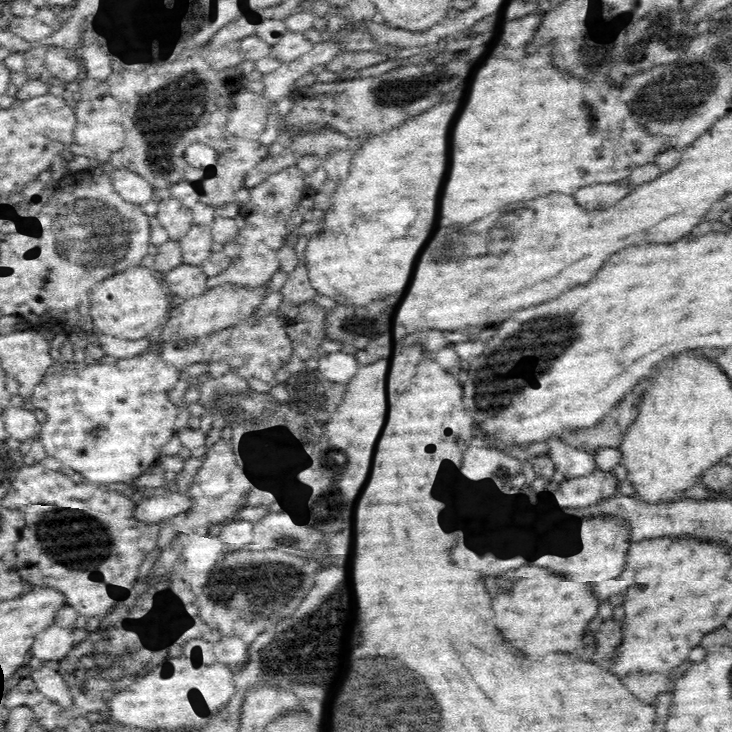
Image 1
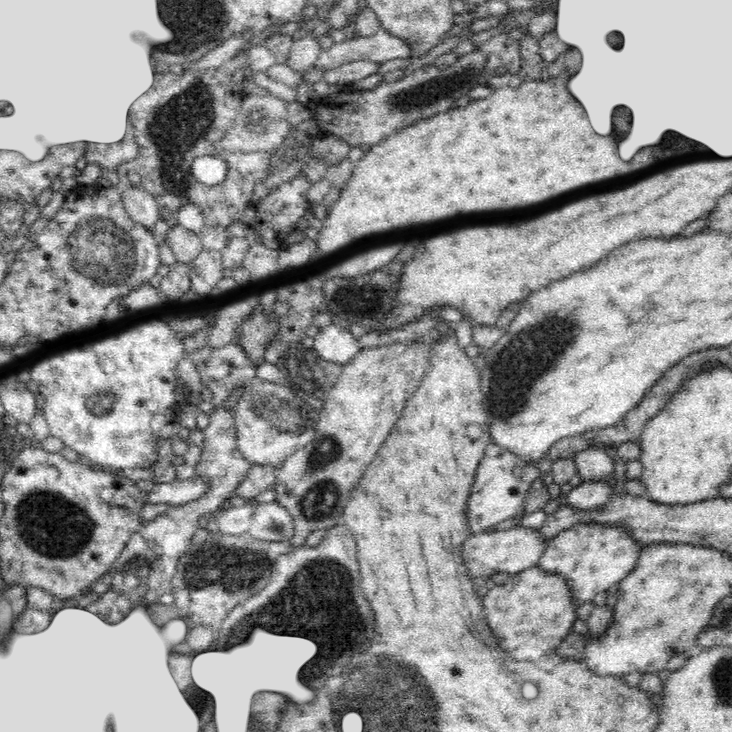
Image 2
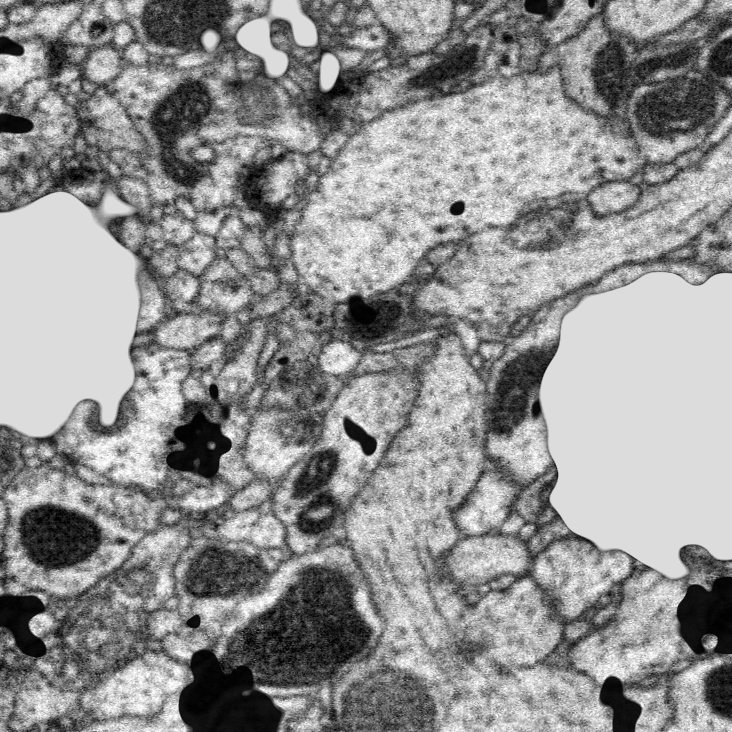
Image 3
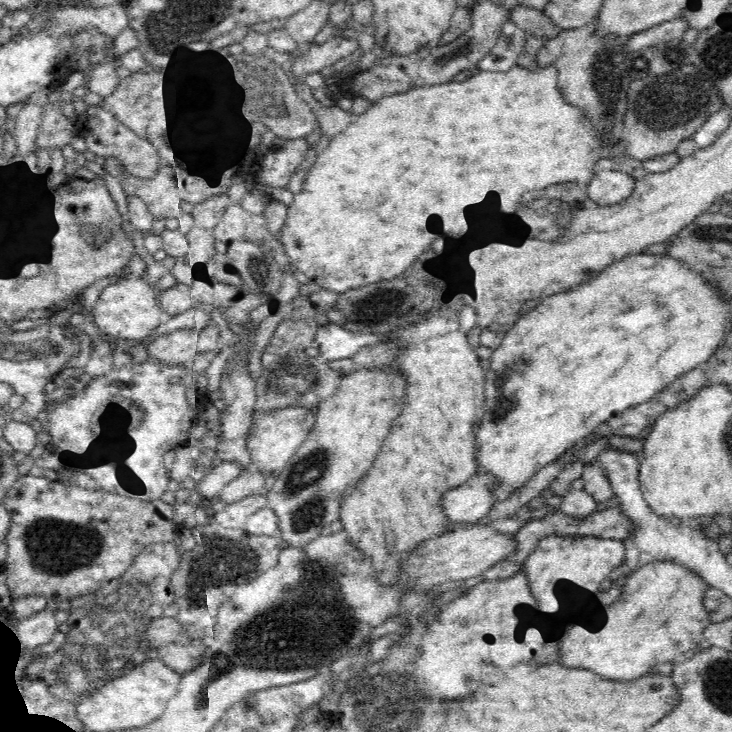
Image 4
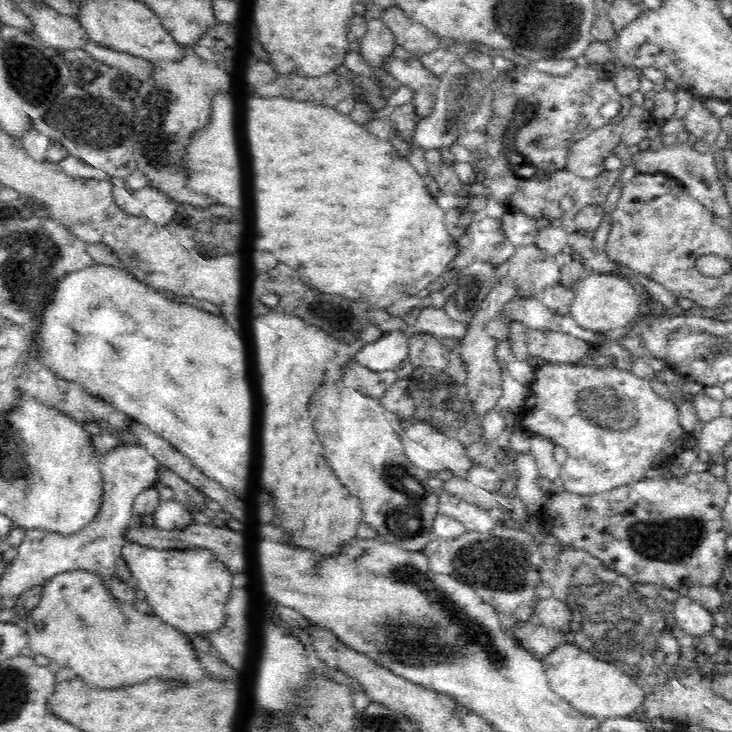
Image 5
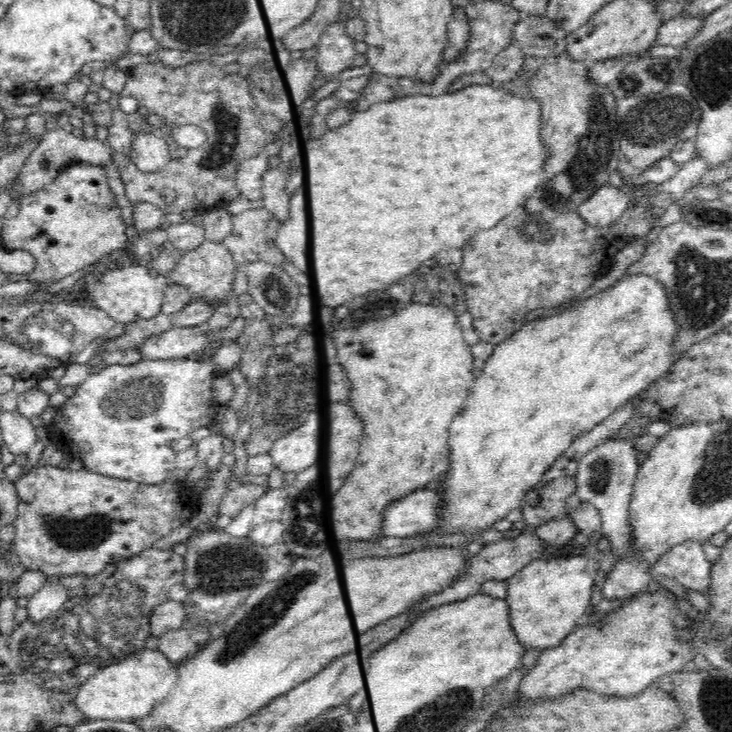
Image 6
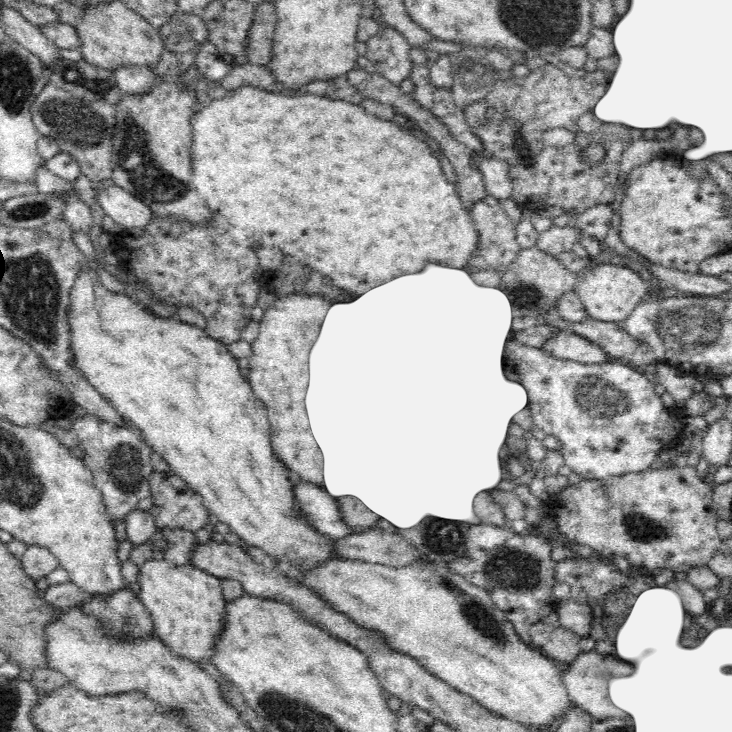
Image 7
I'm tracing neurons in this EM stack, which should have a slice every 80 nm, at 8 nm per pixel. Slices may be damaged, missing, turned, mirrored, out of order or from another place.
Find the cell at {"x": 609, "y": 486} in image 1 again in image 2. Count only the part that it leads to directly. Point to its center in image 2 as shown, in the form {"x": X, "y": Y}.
{"x": 589, "y": 496}

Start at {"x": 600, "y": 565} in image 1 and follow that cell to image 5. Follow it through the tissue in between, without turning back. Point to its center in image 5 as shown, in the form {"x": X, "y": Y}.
{"x": 185, "y": 586}

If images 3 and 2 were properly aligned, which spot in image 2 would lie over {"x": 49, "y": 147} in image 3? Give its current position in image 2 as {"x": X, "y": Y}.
{"x": 52, "y": 159}

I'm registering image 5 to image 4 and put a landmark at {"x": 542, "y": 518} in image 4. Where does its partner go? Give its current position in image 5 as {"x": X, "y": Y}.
{"x": 205, "y": 523}

